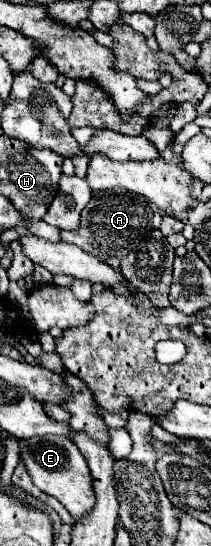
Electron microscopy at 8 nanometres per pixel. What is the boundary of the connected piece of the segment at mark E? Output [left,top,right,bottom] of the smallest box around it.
[19,435,95,519]

